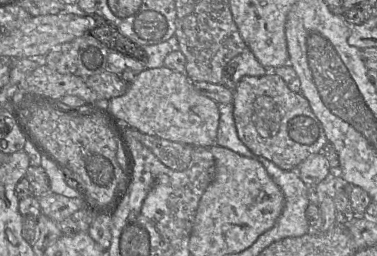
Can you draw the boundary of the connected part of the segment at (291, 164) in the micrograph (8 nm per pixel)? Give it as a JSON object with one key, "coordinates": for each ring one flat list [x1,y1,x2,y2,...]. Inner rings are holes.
{"coordinates":[[273,71,260,77,244,76,233,91,232,103,235,127,242,143,283,170,296,171,300,163,321,152,328,142,308,100,301,93,291,91]]}

